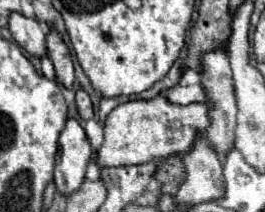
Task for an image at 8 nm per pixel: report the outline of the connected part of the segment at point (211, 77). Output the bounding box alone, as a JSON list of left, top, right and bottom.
[201,52,237,154]

